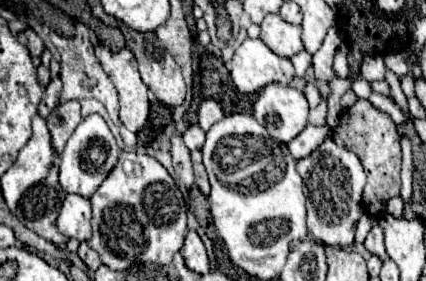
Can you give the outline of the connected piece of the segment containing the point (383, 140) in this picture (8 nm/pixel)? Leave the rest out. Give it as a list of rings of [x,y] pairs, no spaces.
[[[358,100],[352,108],[348,108],[342,122],[342,132],[356,134],[356,144],[352,150],[360,158],[364,172],[368,176],[368,182],[364,188],[364,208],[370,216],[382,218],[386,214],[388,200],[400,194],[402,158],[400,158],[400,138],[396,132],[396,124],[388,114],[378,112],[368,100]]]

